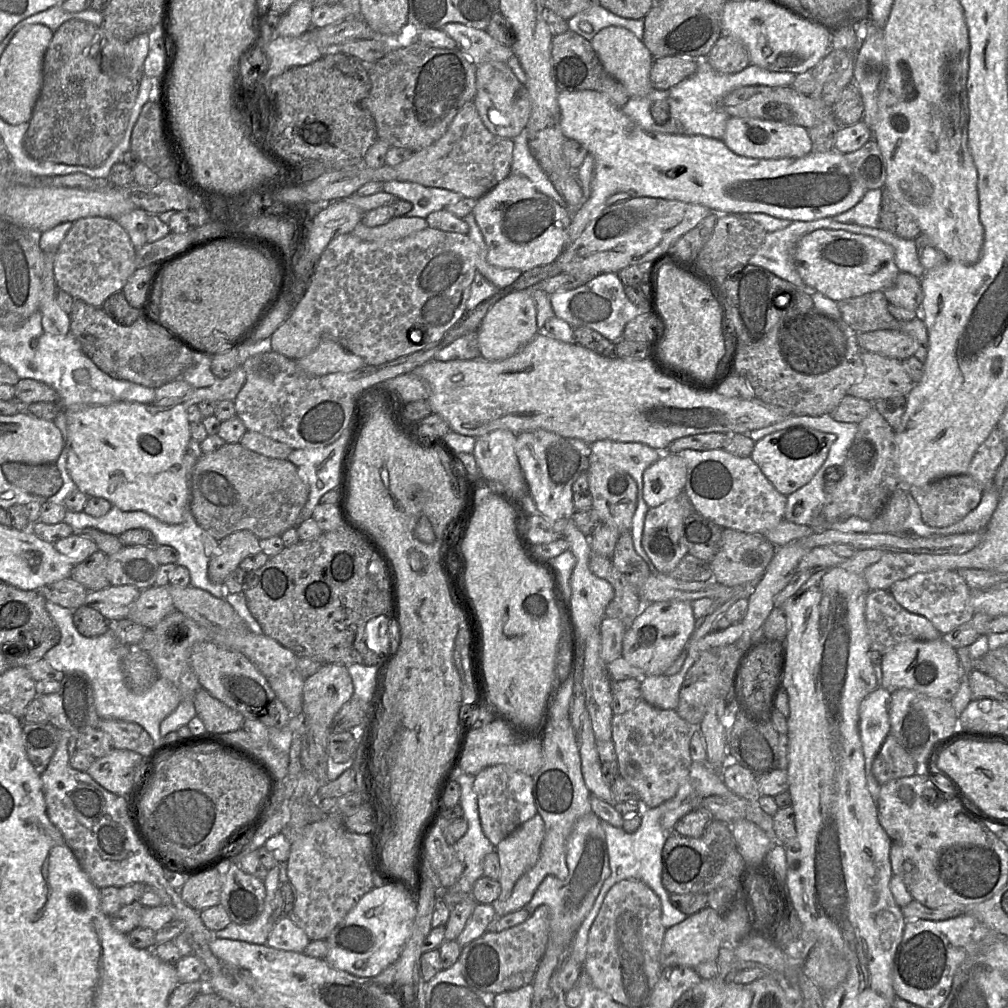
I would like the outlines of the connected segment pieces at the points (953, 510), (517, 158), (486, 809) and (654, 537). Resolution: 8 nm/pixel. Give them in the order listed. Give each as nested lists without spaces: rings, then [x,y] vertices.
[[[968,475],[946,476],[925,486],[911,486],[909,493],[919,505],[922,520],[931,527],[946,527],[963,519],[982,500],[983,489]]]
[[[525,128],[512,140],[514,142],[514,151],[511,174],[528,178],[543,193],[552,197],[560,206],[567,208],[566,201],[555,189],[548,175],[541,169],[532,155]]]
[[[494,765],[480,771],[475,776],[474,790],[483,831],[495,847],[538,813],[533,794],[533,776],[507,765]]]
[[[683,492],[667,500],[657,507],[650,507],[646,513],[642,533],[642,547],[660,573],[670,574],[688,554],[688,549],[682,542],[682,526],[692,513],[698,513],[691,501]]]

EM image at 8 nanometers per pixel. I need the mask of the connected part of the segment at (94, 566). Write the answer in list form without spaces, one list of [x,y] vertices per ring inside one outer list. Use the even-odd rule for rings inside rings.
[[[96,551],[83,562],[73,566],[71,578],[80,583],[87,592],[96,592],[109,587],[105,554]]]

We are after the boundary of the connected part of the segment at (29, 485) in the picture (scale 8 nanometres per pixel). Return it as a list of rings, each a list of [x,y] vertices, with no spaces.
[[[8,462],[2,464],[1,468],[12,485],[44,498],[55,495],[63,485],[61,473],[54,463],[29,465]]]

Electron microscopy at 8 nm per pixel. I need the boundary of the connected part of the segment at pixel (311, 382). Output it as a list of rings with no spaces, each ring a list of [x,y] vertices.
[[[502,292],[466,312],[443,337],[438,346],[379,365],[365,365],[352,372],[336,372],[313,376],[303,371],[297,360],[290,359],[273,350],[248,357],[241,367],[246,380],[235,398],[236,417],[253,431],[290,446],[293,450],[321,448],[336,441],[347,429],[357,408],[373,393],[373,385],[395,378],[435,359],[439,350],[456,339],[477,334],[489,308],[504,297]]]

